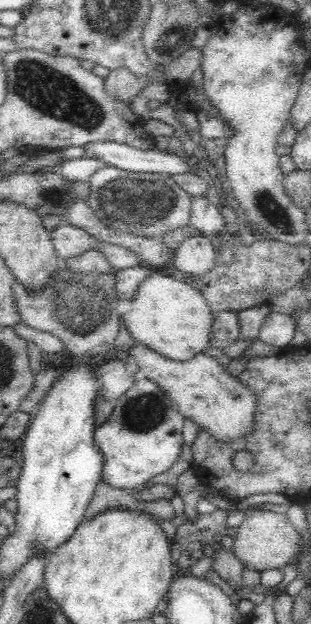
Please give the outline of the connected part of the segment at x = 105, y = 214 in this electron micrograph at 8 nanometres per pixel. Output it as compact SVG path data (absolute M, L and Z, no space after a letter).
M104 165L92 172L86 181L88 209L112 230L125 230L138 238L161 240L166 232L189 225L192 196L164 173L132 172Z

